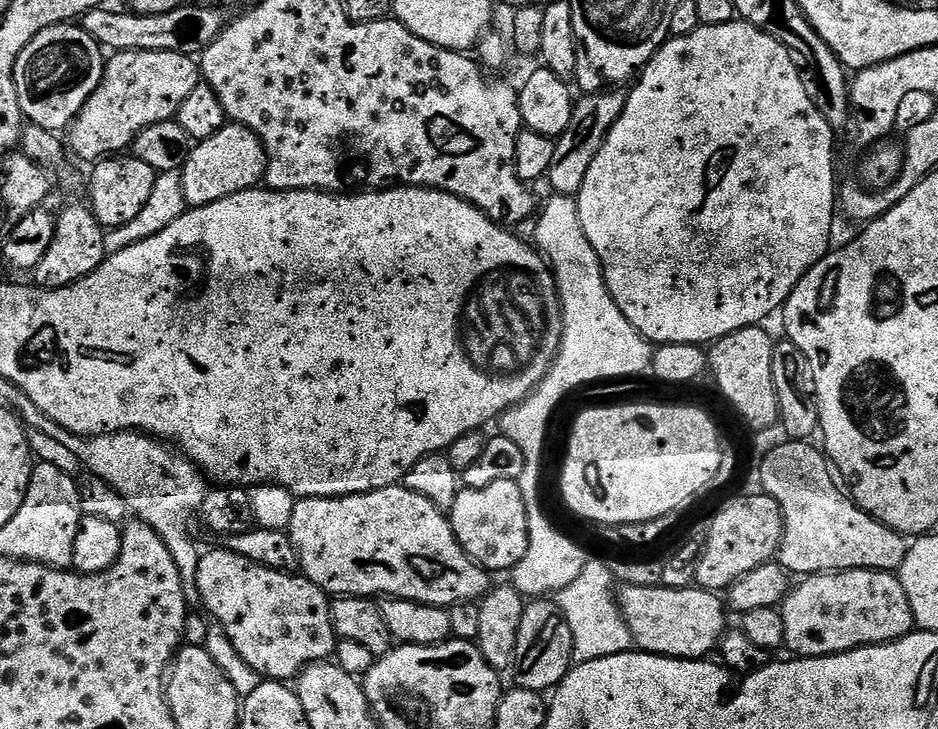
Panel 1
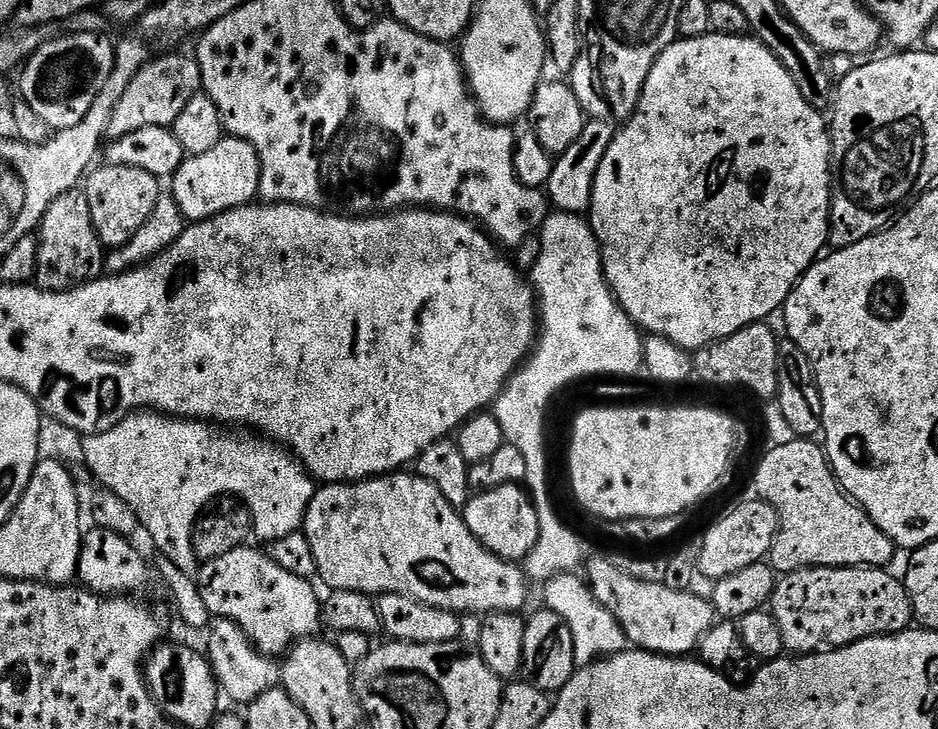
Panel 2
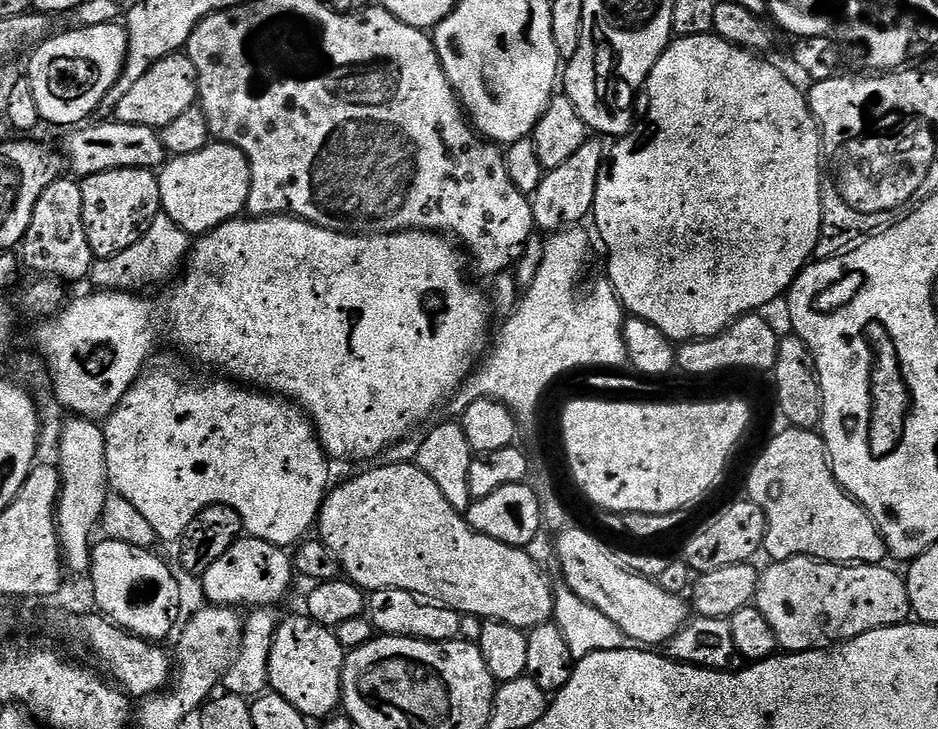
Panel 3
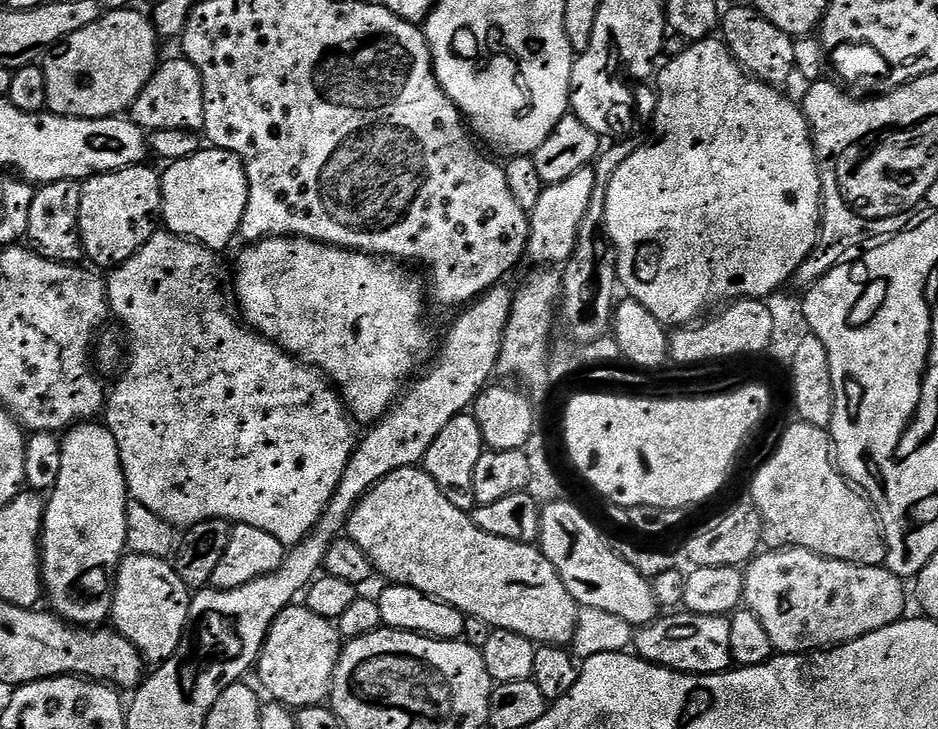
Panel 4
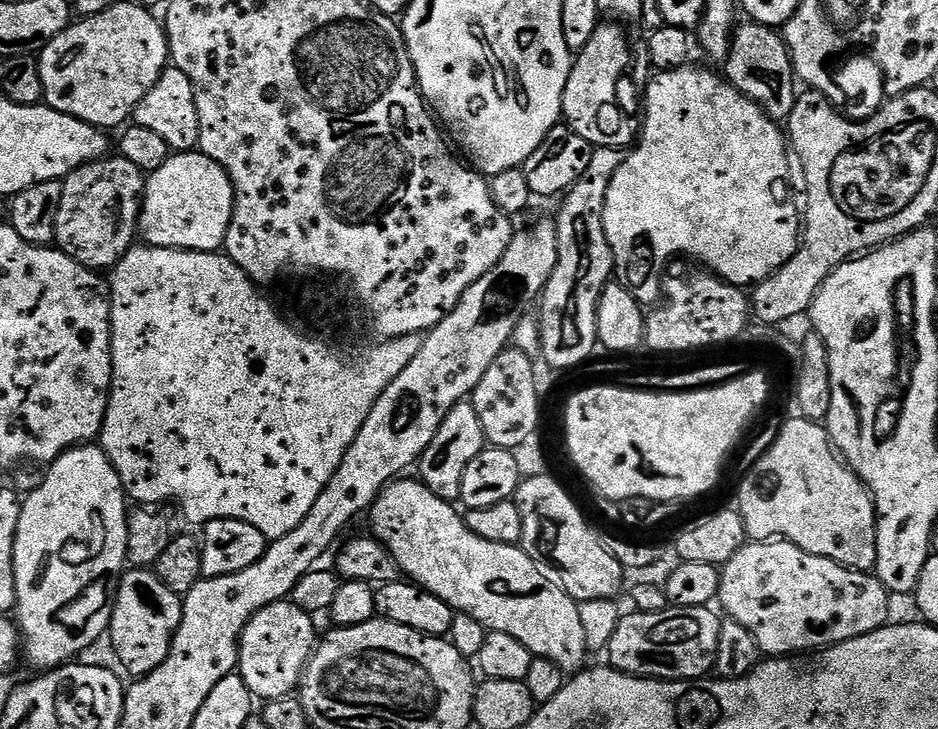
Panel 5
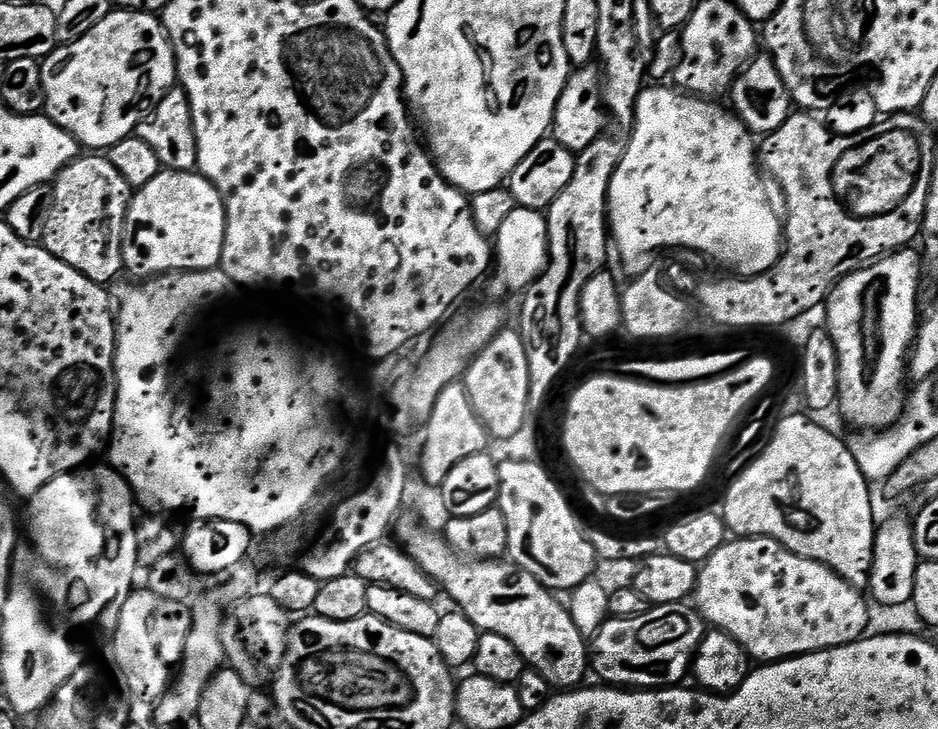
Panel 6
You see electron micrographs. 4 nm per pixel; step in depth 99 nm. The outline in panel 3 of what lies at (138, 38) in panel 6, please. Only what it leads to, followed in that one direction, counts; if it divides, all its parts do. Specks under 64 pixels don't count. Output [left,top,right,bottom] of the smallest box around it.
[26,22,128,126]

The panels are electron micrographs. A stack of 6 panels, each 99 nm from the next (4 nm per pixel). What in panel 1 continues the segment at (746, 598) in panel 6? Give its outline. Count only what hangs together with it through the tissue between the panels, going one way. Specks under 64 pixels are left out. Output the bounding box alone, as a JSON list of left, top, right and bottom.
[780,568,916,658]

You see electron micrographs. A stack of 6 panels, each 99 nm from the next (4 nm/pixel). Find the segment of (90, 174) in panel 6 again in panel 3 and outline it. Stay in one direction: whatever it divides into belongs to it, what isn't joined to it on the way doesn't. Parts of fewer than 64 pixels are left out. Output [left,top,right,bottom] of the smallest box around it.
[79,168,161,260]

